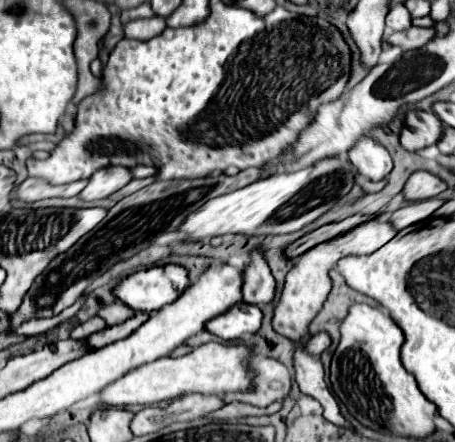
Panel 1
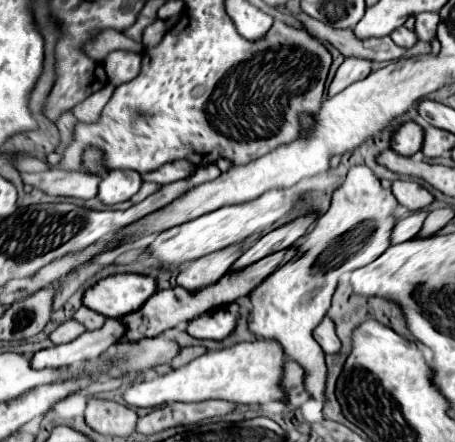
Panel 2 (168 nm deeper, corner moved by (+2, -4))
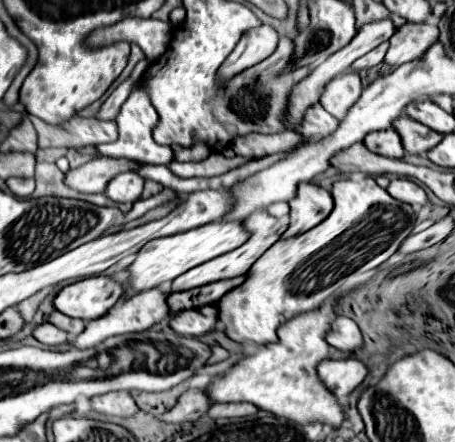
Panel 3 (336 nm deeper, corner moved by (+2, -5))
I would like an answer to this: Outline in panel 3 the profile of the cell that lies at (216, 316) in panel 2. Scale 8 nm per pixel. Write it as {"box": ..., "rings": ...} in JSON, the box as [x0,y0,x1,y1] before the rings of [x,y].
{"box":[171,305,217,337],"rings":[[[203,305],[197,309],[185,309],[171,315],[171,329],[179,335],[191,335],[201,337],[209,333],[217,323],[217,307],[215,305]]]}

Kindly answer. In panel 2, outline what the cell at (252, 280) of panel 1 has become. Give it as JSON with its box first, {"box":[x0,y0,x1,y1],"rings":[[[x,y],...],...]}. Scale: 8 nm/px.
{"box":[231,214,315,272],"rings":[[[309,214],[309,216],[297,218],[297,220],[289,222],[289,224],[281,226],[281,228],[277,228],[277,230],[265,234],[265,236],[261,236],[249,250],[245,250],[245,252],[237,258],[237,262],[231,266],[231,272],[239,272],[239,270],[243,270],[243,268],[255,264],[257,260],[261,260],[261,258],[273,254],[273,252],[279,252],[279,250],[283,250],[283,248],[287,248],[287,246],[293,246],[293,242],[307,230],[307,226],[309,226],[313,220],[315,220],[315,216]]]}

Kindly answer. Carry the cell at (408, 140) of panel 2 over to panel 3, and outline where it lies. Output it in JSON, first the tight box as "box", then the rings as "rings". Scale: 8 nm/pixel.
{"box":[363,129,405,159],"rings":[[[385,129],[385,131],[371,131],[369,135],[365,135],[363,145],[377,155],[383,157],[395,157],[401,159],[405,155],[403,147],[401,147],[401,139],[393,129]]]}

